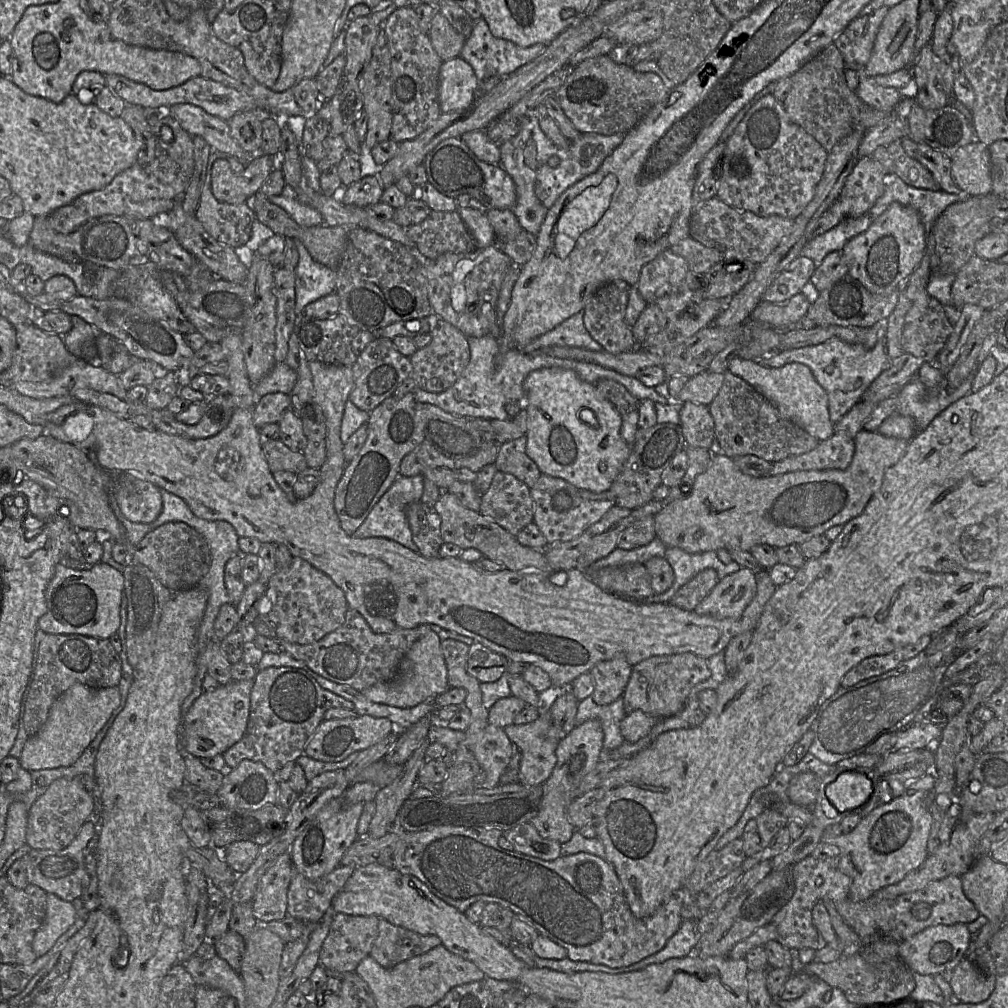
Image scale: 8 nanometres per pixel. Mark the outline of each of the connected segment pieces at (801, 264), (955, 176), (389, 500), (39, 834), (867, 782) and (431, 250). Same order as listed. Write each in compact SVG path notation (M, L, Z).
M802 255L797 256L772 281L762 295L768 302L784 302L795 294L802 292L815 271L816 263Z
M973 140L951 157L951 177L962 195L992 193L991 160L988 145Z
M390 489L375 504L353 537L387 538L419 554L403 506L398 506L398 493L393 493Z
M80 776L58 778L28 810L26 843L32 849L62 850L73 841L81 826L94 813L94 798L82 785Z
M847 770L825 789L826 797L839 812L862 807L873 794L873 780L856 770Z
M431 211L419 224L406 229L417 251L427 259L446 253L466 254L477 249L456 211Z

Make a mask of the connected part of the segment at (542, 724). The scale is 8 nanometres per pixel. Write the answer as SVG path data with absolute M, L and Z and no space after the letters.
M549 710L527 724L510 724L504 729L512 744L521 753L518 782L526 786L542 785L551 775L556 762L556 748L561 740L548 737L552 725Z

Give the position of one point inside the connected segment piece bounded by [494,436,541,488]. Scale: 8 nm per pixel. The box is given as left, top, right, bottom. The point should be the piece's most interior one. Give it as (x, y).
(511, 458)

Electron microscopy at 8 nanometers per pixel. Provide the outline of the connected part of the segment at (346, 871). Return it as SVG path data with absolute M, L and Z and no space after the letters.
M292 864L292 877L287 892L287 916L318 924L356 868L339 865L326 876L310 880L296 871Z

